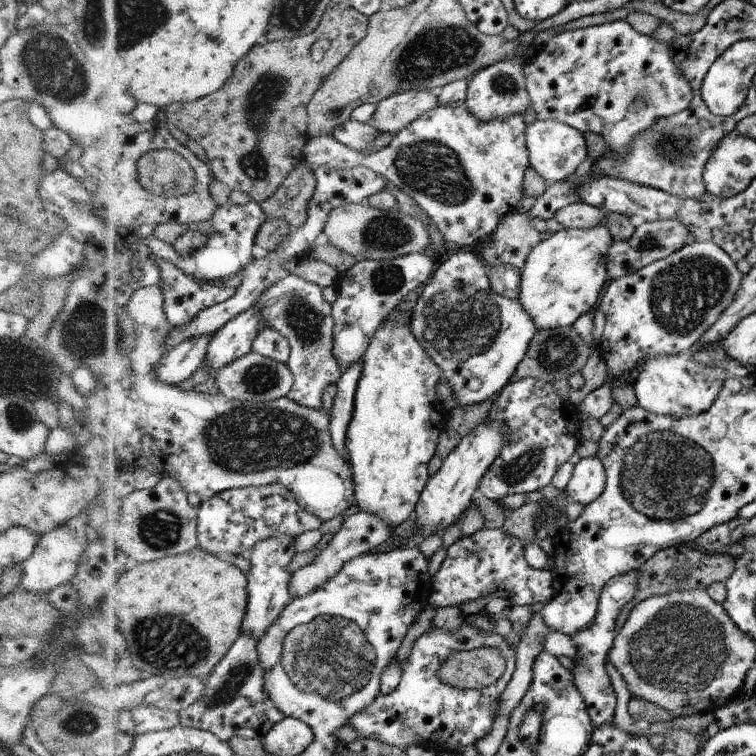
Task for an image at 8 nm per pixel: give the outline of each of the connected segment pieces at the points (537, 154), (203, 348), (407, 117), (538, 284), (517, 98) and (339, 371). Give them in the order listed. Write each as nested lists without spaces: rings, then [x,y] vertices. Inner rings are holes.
[[[534,120],[528,124],[530,166],[548,183],[568,181],[574,177],[574,170],[580,162],[586,160],[586,146],[584,138],[574,127],[559,120]]]
[[[204,336],[194,342],[192,340],[184,342],[166,354],[158,366],[160,380],[168,382],[170,386],[180,386],[194,377],[204,366],[204,360],[208,358],[208,348],[212,338],[213,336]]]
[[[410,90],[392,94],[390,98],[377,103],[377,110],[372,118],[379,133],[398,134],[408,129],[417,118],[438,105],[436,91]]]
[[[602,223],[602,226],[590,230],[564,229],[555,230],[543,238],[541,244],[529,254],[525,268],[521,270],[521,294],[518,300],[529,311],[530,318],[537,323],[539,330],[560,329],[572,326],[582,314],[594,310],[600,301],[604,288],[608,284],[610,261],[610,246],[613,245],[611,230]]]
[[[523,56],[504,58],[492,66],[482,69],[469,79],[465,105],[469,107],[470,114],[482,122],[506,120],[510,114],[524,114],[531,106],[530,96],[526,90],[524,65]]]
[[[289,273],[280,282],[270,286],[256,302],[256,306],[262,308],[263,320],[269,322],[270,327],[279,330],[290,339],[293,353],[288,365],[294,371],[297,384],[289,397],[310,408],[324,408],[326,388],[338,386],[345,373],[340,360],[334,354],[334,306],[325,294],[325,287],[306,280],[300,274]]]

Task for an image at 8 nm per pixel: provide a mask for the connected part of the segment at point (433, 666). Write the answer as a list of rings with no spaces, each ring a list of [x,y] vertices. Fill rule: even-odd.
[[[465,618],[462,626],[452,634],[442,630],[426,631],[414,643],[410,656],[401,669],[400,684],[390,694],[379,694],[368,708],[354,714],[351,725],[356,734],[366,739],[378,739],[396,748],[423,745],[436,755],[444,752],[456,753],[456,748],[472,746],[492,730],[499,698],[512,678],[515,664],[516,651],[503,636],[498,633],[484,634],[470,626]],[[484,647],[500,650],[506,659],[505,673],[496,684],[480,690],[462,690],[440,682],[438,670],[450,654],[456,650],[471,651]]]

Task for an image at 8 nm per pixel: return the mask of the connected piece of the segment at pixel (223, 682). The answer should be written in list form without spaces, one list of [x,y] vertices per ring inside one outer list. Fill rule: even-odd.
[[[250,634],[242,635],[208,678],[204,696],[190,708],[181,710],[181,724],[213,732],[225,741],[238,736],[249,739],[264,736],[286,717],[266,692],[266,676],[268,672],[262,666],[258,640]]]

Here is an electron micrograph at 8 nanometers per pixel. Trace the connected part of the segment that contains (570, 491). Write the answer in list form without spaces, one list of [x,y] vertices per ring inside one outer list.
[[[598,457],[581,458],[564,490],[572,502],[588,506],[600,498],[605,487],[605,465]]]

